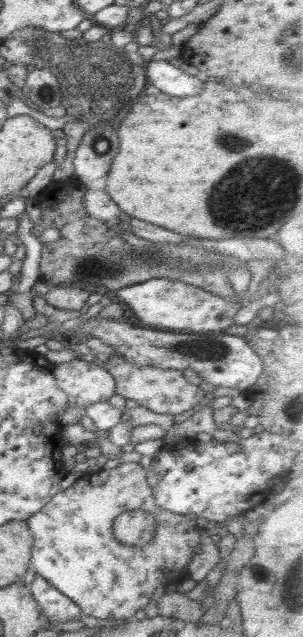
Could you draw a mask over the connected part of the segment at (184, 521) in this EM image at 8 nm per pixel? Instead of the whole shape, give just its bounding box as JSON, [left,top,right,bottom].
[26,462,202,619]

